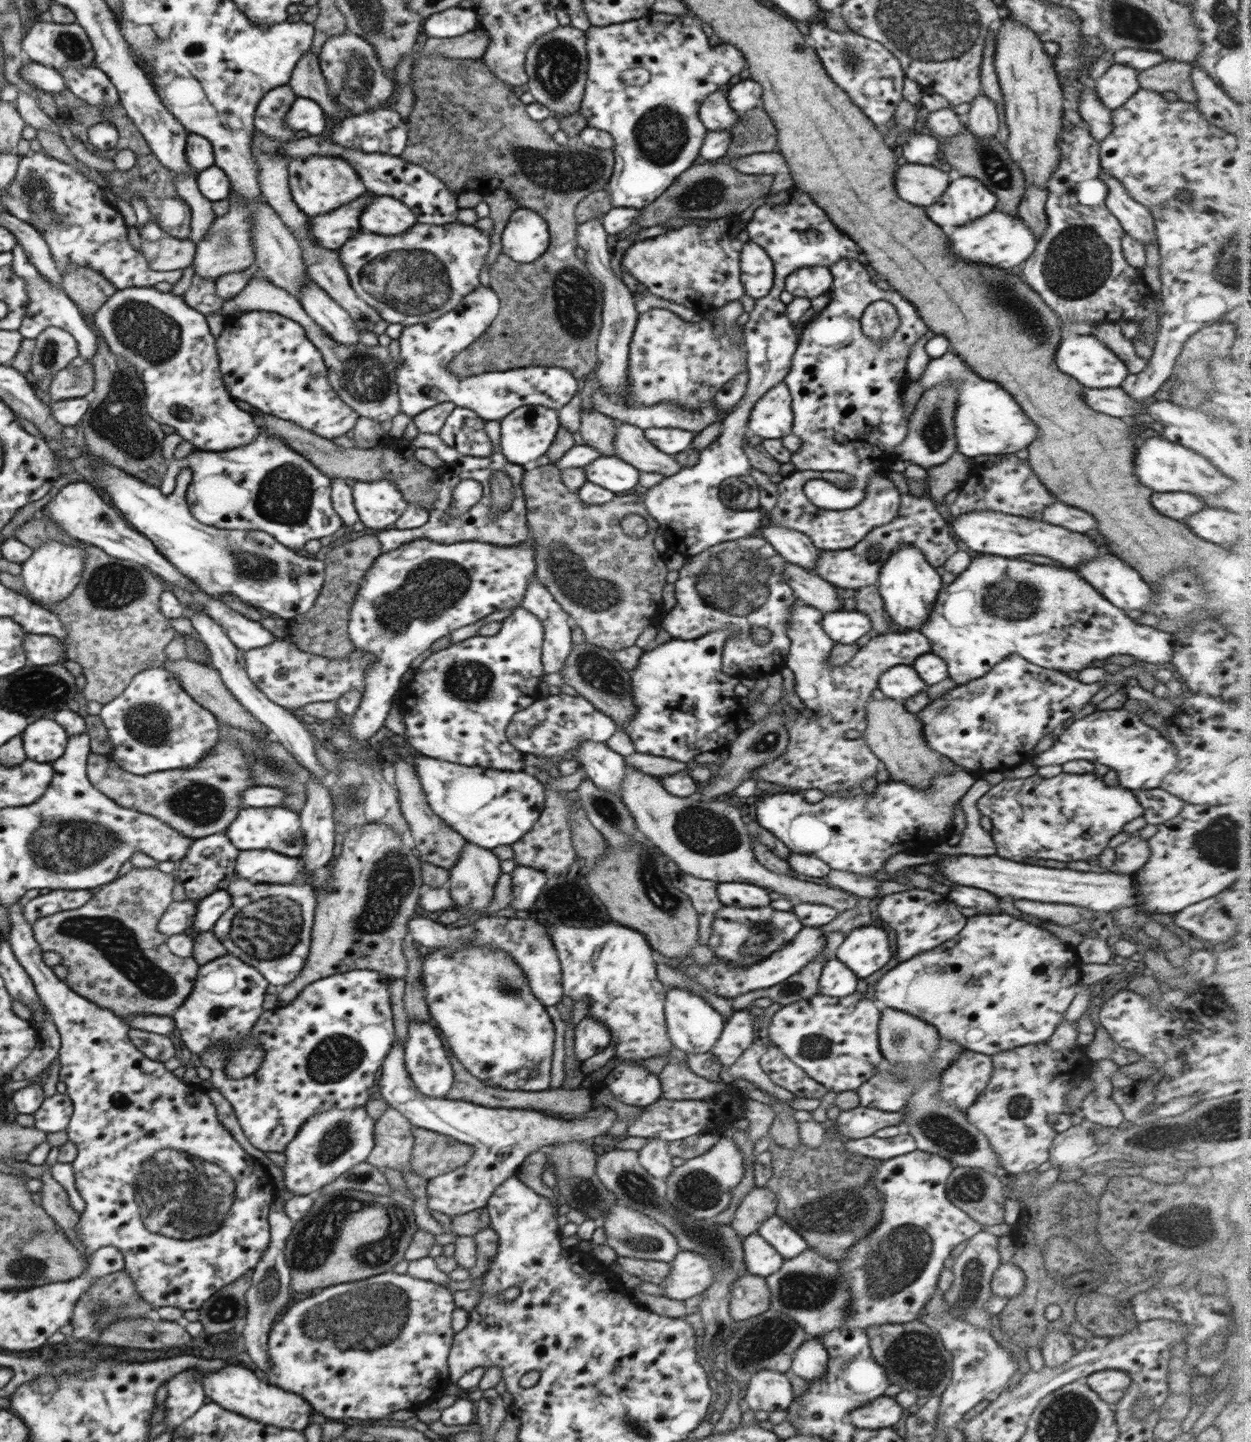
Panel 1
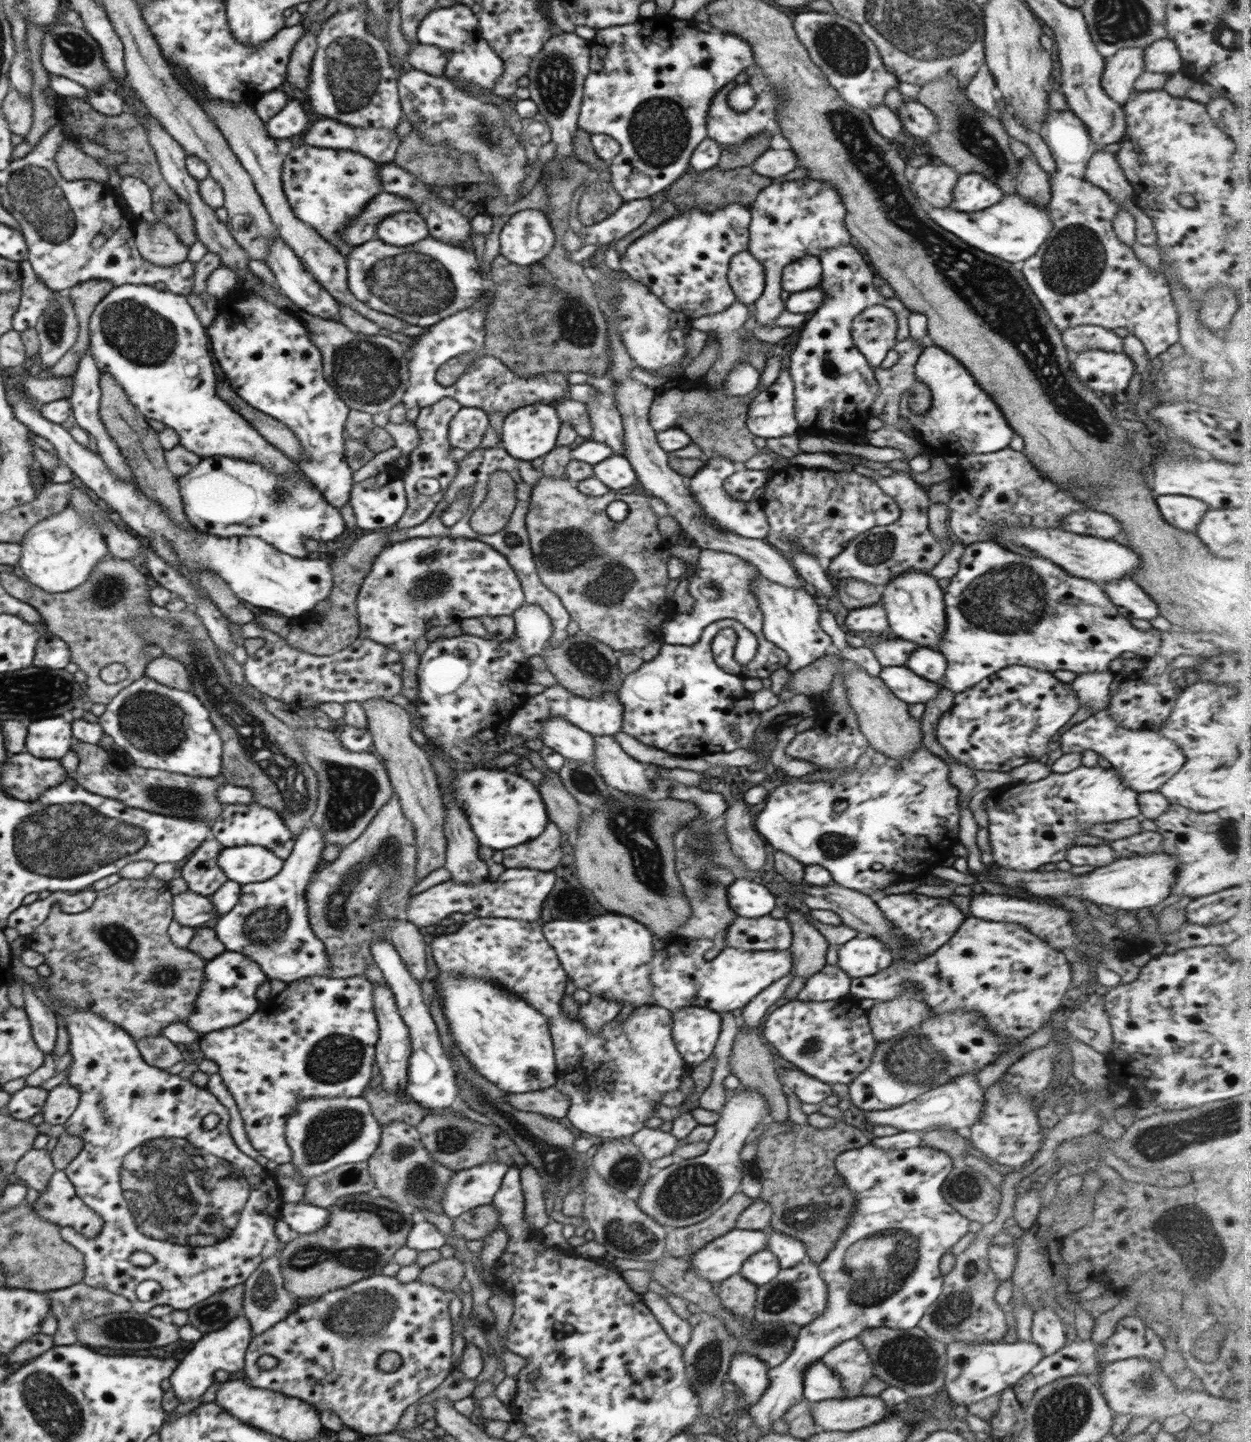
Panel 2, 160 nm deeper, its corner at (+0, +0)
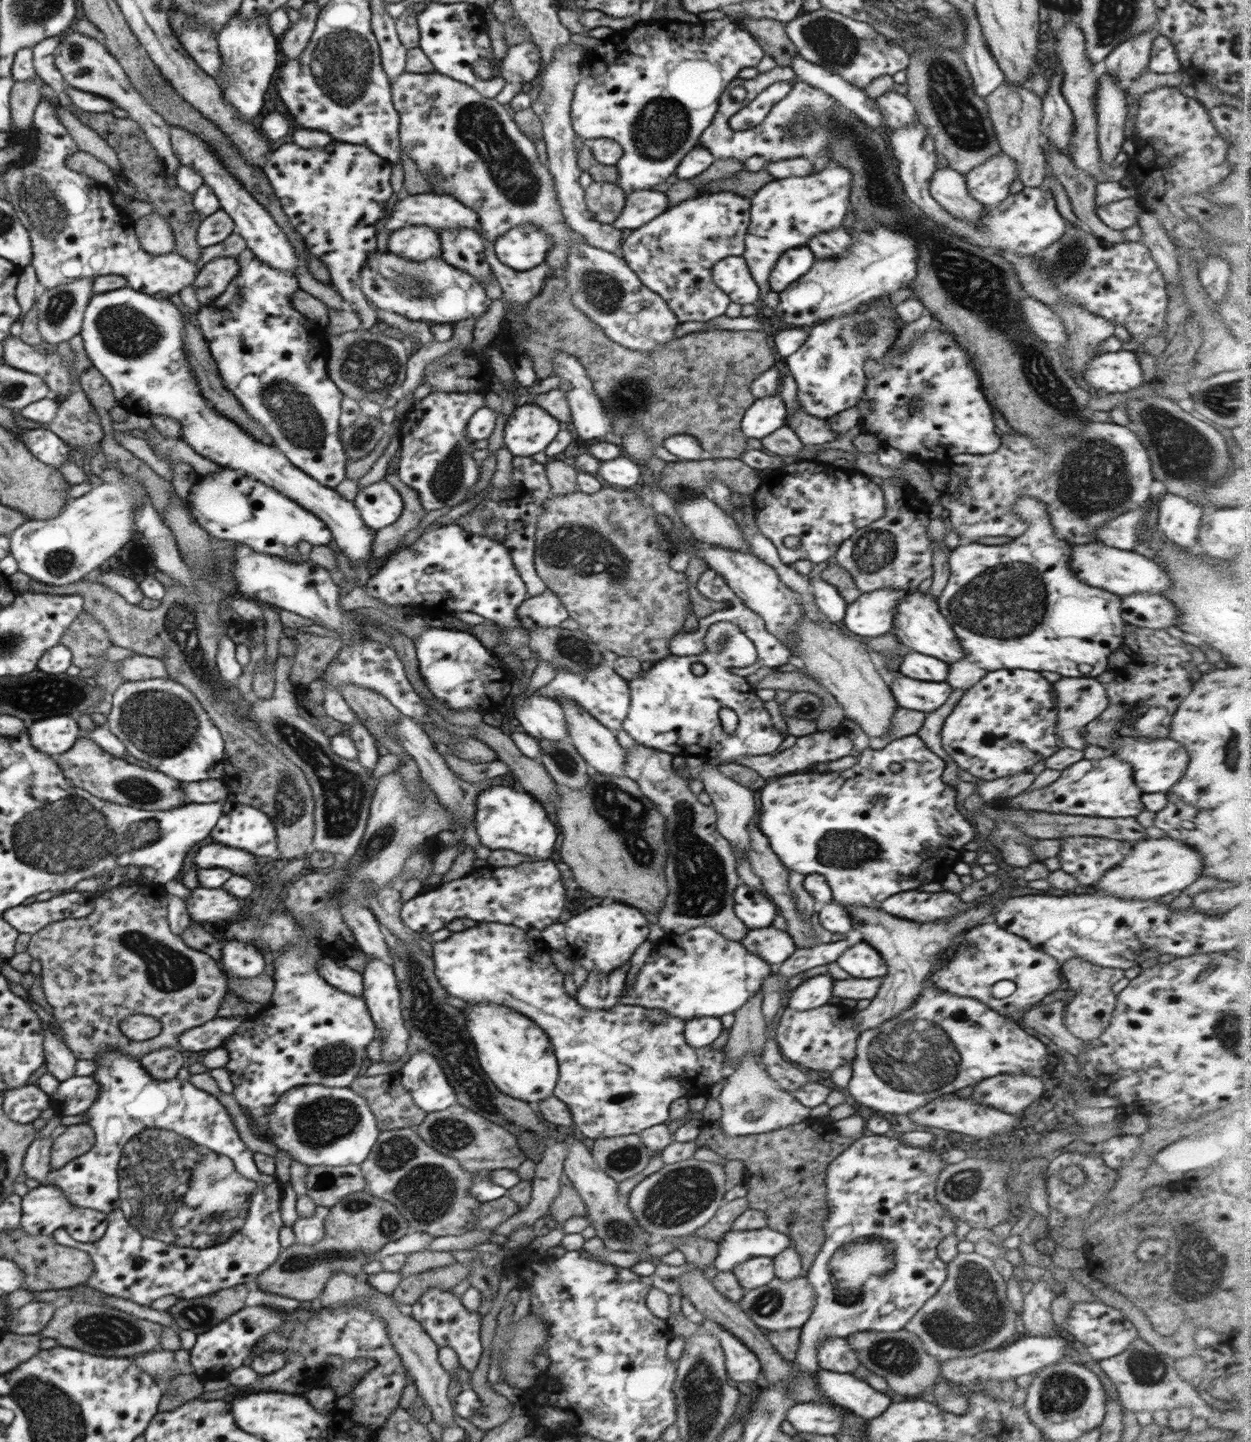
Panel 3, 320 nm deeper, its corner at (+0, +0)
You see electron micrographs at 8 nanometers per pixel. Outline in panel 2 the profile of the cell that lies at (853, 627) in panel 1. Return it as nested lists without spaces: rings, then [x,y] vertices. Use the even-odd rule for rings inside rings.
[[[882,602],[857,609],[849,609],[844,620],[848,634],[851,632],[879,632],[887,636],[889,622]]]

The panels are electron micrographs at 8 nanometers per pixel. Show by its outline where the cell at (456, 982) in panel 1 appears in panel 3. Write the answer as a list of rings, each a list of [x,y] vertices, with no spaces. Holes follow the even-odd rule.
[[[474,1003],[468,1004],[468,1008],[463,1011],[460,1010],[460,1012],[463,1012],[464,1022],[466,1022],[465,1029],[469,1030],[469,1036],[474,1042],[481,1067],[490,1077],[490,1080],[500,1089],[500,1092],[532,1105],[553,1095],[554,1087],[559,1079],[559,1064],[554,1055],[552,1044],[544,1030],[530,1021],[528,1017],[514,1011],[514,1008],[508,1009],[504,1006]]]

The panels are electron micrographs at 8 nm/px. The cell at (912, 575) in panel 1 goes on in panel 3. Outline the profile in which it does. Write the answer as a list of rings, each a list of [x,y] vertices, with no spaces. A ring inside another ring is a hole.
[[[912,590],[900,601],[896,607],[893,630],[897,640],[909,651],[927,654],[948,664],[962,660],[965,655],[950,624],[946,622],[944,615],[940,614],[937,599],[927,592]]]

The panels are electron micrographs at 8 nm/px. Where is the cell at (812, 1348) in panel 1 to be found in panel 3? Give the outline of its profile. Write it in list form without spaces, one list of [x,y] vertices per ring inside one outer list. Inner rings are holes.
[[[820,1368],[817,1385],[834,1404],[851,1410],[864,1420],[878,1418],[892,1403],[890,1397],[874,1390],[866,1381],[854,1377],[852,1373],[830,1372]]]

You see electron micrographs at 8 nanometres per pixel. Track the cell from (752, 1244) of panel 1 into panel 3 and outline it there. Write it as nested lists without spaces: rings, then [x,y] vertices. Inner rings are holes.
[[[768,1256],[754,1257],[742,1264],[736,1264],[732,1271],[746,1291],[760,1288],[775,1278],[774,1260]]]

